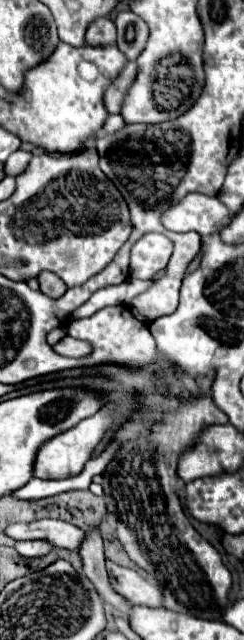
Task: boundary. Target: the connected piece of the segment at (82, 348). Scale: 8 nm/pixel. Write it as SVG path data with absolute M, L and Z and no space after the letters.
M63 338L59 344L53 346L53 350L57 350L57 354L61 354L61 356L85 358L87 354L91 354L93 346L89 342L81 342L81 340L75 340L75 338Z

